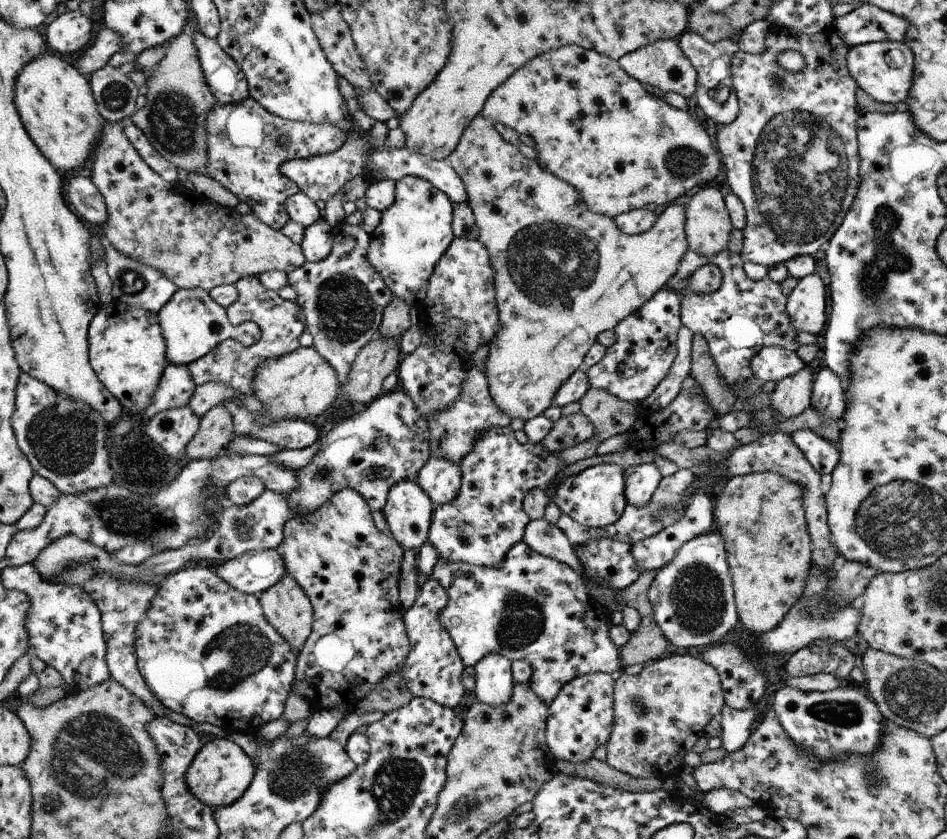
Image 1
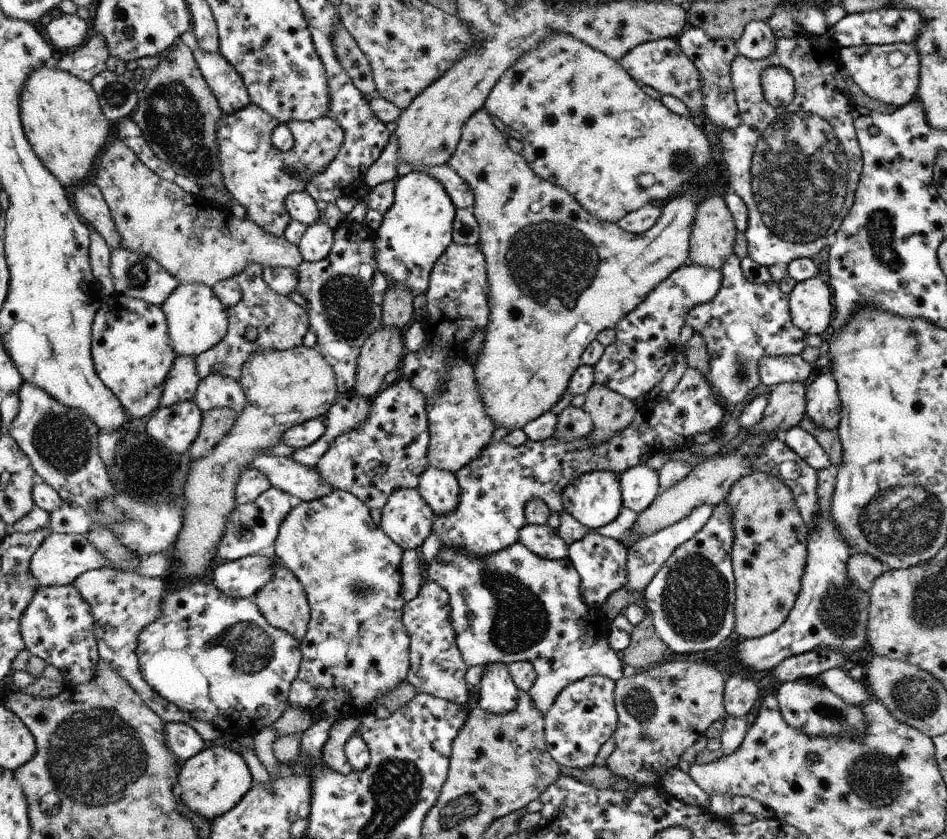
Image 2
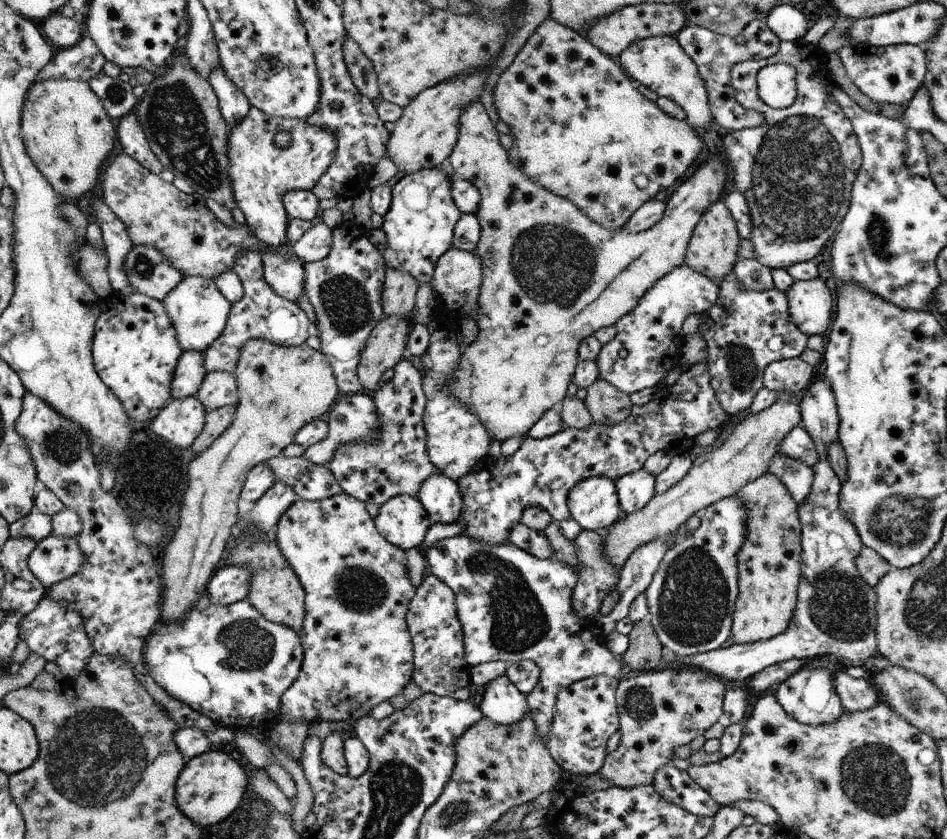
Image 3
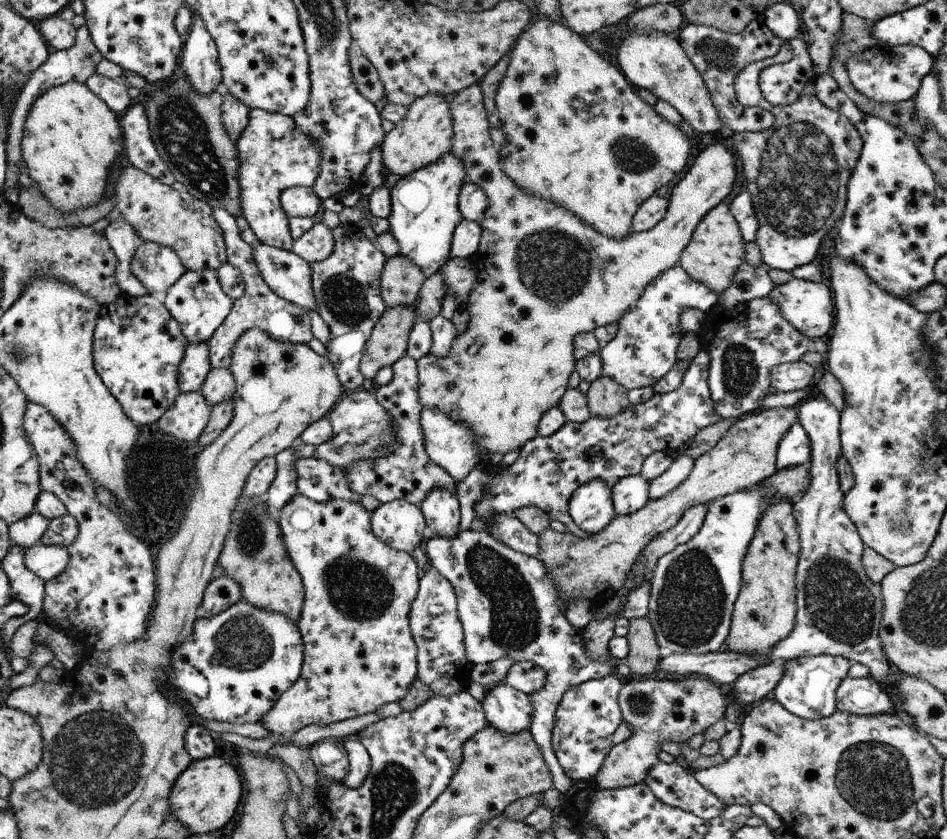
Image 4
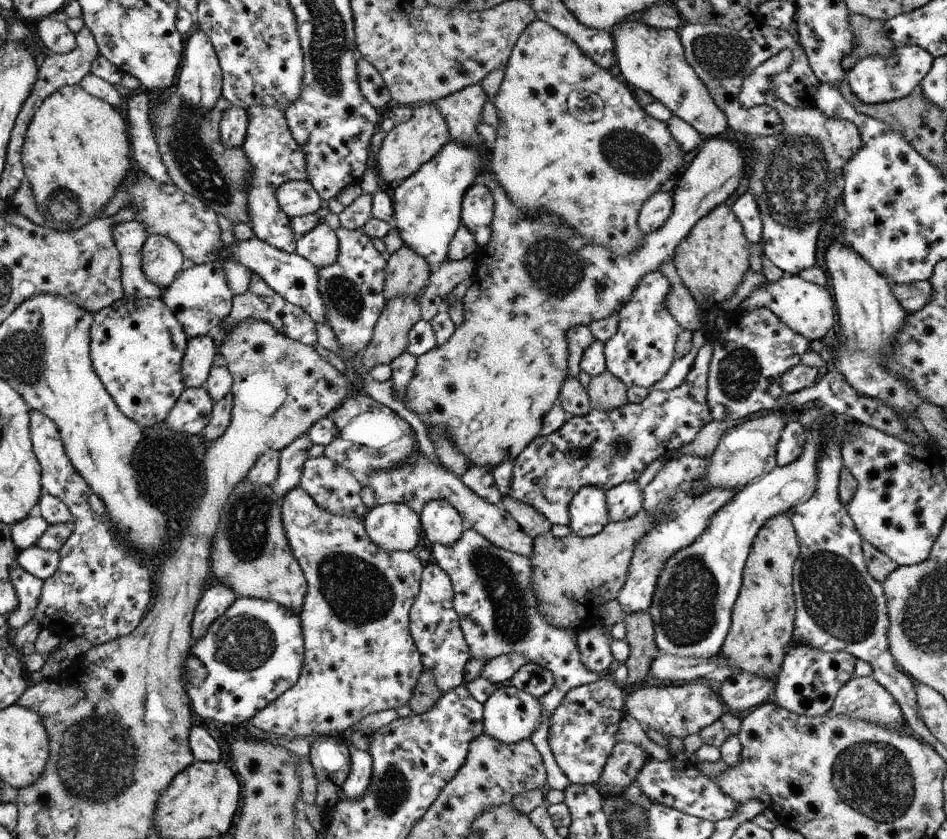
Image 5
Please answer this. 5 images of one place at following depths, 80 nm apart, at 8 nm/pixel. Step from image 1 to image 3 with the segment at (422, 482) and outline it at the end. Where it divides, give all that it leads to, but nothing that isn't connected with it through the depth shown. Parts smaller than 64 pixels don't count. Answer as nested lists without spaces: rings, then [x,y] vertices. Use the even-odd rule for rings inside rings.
[[[440,472],[424,482],[417,498],[432,522],[438,524],[457,522],[465,506],[459,484]]]

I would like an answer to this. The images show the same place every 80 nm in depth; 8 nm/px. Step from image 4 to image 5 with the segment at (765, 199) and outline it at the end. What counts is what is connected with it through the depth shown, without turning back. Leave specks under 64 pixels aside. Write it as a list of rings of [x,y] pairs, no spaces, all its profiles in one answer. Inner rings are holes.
[[[784,49],[770,60],[763,62],[751,75],[745,79],[740,94],[740,103],[745,108],[768,105],[779,112],[783,120],[783,132],[769,137],[756,137],[748,146],[748,165],[752,173],[749,174],[749,191],[755,195],[763,219],[763,236],[760,244],[763,254],[766,255],[778,268],[786,274],[798,275],[814,267],[816,262],[816,238],[820,234],[822,220],[830,215],[836,201],[842,197],[836,186],[836,178],[842,172],[847,162],[855,156],[855,152],[862,145],[859,127],[855,123],[842,119],[831,119],[816,106],[805,109],[796,109],[788,106],[780,97],[777,97],[771,82],[775,75],[788,70],[794,62],[794,53]]]

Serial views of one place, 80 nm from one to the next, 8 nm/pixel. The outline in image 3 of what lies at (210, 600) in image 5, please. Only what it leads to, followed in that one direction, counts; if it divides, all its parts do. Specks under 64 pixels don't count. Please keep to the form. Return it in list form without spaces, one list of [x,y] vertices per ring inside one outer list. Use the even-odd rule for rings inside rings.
[[[221,564],[207,585],[207,596],[218,605],[229,605],[247,598],[251,575],[245,567]]]

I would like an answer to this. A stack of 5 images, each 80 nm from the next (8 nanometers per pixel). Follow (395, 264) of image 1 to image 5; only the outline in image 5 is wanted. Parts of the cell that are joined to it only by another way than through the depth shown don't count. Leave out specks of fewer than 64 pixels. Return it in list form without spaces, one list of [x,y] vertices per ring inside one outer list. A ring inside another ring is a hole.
[[[451,139],[418,173],[390,189],[399,243],[422,255],[431,264],[432,271],[448,259],[451,241],[462,226],[463,198],[467,190],[478,182],[478,176],[483,172],[483,161],[488,158],[489,154],[480,147]]]

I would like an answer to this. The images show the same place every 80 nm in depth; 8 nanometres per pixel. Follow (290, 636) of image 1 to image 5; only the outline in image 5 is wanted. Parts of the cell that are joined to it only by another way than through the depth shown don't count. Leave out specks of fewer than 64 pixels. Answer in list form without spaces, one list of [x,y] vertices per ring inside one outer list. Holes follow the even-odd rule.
[[[244,478],[236,488],[232,489],[229,499],[219,512],[219,529],[211,540],[211,576],[238,597],[273,600],[299,614],[306,596],[307,580],[290,548],[283,527],[281,504],[282,498],[275,493],[272,485],[255,485],[248,478]]]

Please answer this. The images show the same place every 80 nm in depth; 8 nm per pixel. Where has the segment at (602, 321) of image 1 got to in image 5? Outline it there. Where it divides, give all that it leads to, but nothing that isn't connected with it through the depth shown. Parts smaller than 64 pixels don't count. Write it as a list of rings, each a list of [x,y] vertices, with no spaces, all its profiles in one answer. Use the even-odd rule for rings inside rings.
[[[476,83],[434,102],[450,127],[452,139],[465,145],[476,145],[489,154],[489,158],[483,161],[483,172],[478,176],[478,182],[493,192],[495,218],[490,242],[476,251],[479,259],[472,276],[474,283],[462,298],[463,323],[455,326],[446,343],[418,357],[415,376],[409,382],[405,396],[409,410],[422,420],[427,435],[437,427],[465,455],[472,465],[470,467],[490,471],[504,460],[520,457],[523,450],[542,434],[544,418],[558,403],[560,389],[568,376],[570,355],[567,330],[576,325],[588,327],[596,319],[620,312],[625,302],[631,300],[636,285],[644,276],[658,271],[663,262],[673,260],[680,241],[688,236],[695,224],[736,192],[748,165],[748,146],[741,147],[726,138],[706,139],[676,182],[672,192],[674,210],[668,222],[654,233],[645,234],[645,241],[634,253],[616,256],[606,247],[589,245],[586,239],[582,239],[556,215],[532,219],[511,201],[491,173],[490,152],[486,150],[482,136],[476,133],[476,125],[482,123],[484,100],[486,92],[482,90],[481,83]]]

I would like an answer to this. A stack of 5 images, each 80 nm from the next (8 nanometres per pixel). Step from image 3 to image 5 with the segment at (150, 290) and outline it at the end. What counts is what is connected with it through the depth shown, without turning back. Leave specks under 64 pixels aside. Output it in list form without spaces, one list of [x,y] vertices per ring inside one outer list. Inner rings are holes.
[[[150,234],[144,248],[145,275],[167,288],[187,265],[179,244],[161,234]]]

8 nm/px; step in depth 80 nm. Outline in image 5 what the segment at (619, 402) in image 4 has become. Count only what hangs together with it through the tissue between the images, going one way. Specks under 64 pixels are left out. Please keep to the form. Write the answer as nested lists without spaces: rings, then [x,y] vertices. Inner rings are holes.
[[[608,369],[598,376],[592,377],[587,387],[587,393],[592,409],[610,410],[620,408],[628,403],[627,386]]]

